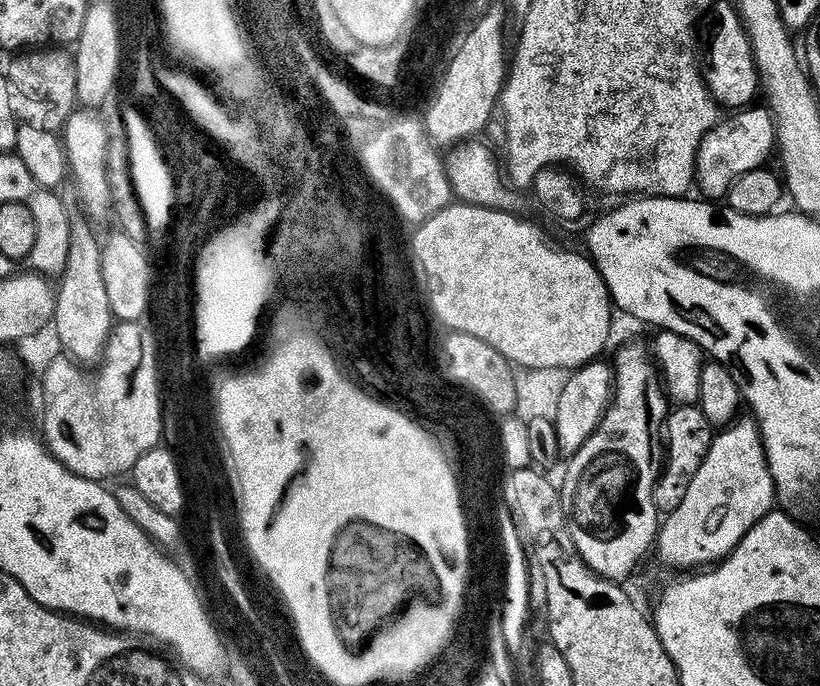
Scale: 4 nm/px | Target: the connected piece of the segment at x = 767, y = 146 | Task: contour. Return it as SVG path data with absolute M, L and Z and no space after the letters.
M749 106L743 110L737 111L729 120L721 119L715 128L704 135L702 142L698 146L698 154L696 155L696 174L694 184L697 189L701 188L703 195L708 198L716 198L712 196L727 197L730 186L734 186L734 182L738 178L742 178L742 174L746 174L755 168L763 168L769 163L768 155L773 155L776 148L776 122L767 107Z

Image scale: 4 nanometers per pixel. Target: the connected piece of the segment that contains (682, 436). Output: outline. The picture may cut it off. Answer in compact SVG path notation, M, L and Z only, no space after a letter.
M677 404L669 411L662 429L662 436L666 441L666 455L663 457L660 476L654 486L654 506L657 512L673 512L682 502L698 466L702 466L702 458L706 458L706 450L713 435L712 423L696 404Z

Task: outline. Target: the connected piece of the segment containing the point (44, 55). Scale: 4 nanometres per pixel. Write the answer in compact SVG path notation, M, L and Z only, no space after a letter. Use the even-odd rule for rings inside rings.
M40 48L19 53L5 71L15 94L17 119L38 130L59 131L76 108L76 72L73 57L60 48Z

